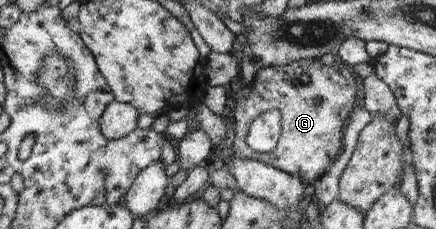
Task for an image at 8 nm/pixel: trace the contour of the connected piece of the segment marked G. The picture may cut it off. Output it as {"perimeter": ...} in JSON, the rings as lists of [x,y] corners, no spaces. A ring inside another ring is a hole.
{"perimeter":[[[319,57],[298,59],[284,66],[267,66],[257,70],[249,83],[238,89],[234,107],[235,134],[232,141],[232,151],[237,159],[249,157],[249,159],[261,161],[265,165],[271,165],[285,171],[289,175],[297,176],[303,183],[312,183],[326,171],[342,151],[342,133],[347,125],[349,114],[360,103],[357,98],[359,85],[355,81],[355,74],[351,66],[343,64],[336,59],[331,65],[321,63]],[[314,97],[319,97],[319,104],[315,104]],[[267,110],[277,110],[280,115],[280,134],[275,147],[267,153],[253,151],[249,145],[245,145],[245,134],[249,124],[259,114]]]}

